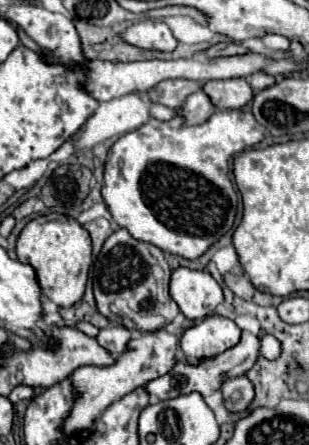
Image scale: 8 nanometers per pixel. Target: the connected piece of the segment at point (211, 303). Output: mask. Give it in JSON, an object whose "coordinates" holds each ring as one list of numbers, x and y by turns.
{"coordinates":[[173,270,169,280,169,294,177,302,181,314,189,320,205,318,223,302,221,286,205,270]]}

